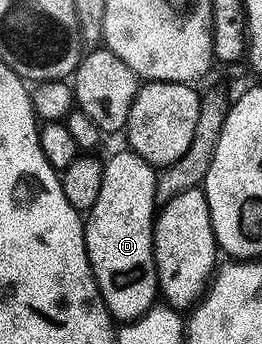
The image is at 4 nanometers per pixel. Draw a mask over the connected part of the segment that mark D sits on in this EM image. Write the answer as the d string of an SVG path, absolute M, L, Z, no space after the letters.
M130 151L106 158L97 203L85 217L83 234L91 270L107 310L119 323L136 321L160 296L155 270L156 172L156 166Z

